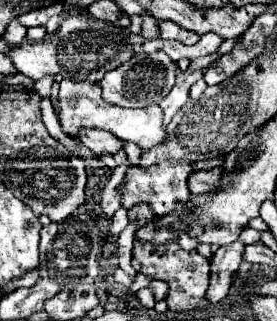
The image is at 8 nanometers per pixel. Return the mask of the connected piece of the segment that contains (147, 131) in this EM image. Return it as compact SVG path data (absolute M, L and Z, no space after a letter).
M64 78L60 82L60 92L58 92L58 118L62 124L62 130L74 138L80 134L84 128L98 128L98 130L108 130L114 136L118 136L124 142L134 142L142 150L152 148L154 144L160 144L166 140L166 130L162 128L162 108L158 104L130 110L130 108L120 108L112 106L108 102L102 102L98 84L90 82L76 82L70 78Z

